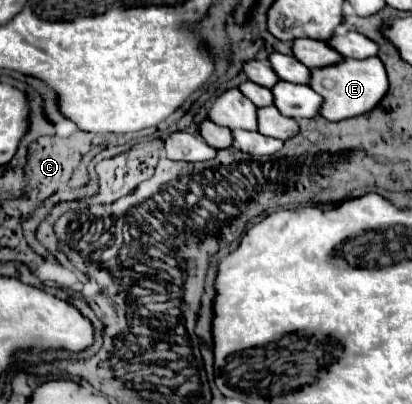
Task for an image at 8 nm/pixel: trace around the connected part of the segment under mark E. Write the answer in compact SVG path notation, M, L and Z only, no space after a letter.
M377 56L365 58L365 60L347 60L345 58L341 64L313 70L309 84L313 86L313 90L317 94L321 94L325 98L323 110L319 114L331 122L339 122L345 118L355 118L355 116L371 112L373 108L379 106L379 102L387 96L387 90L389 90L387 70Z

